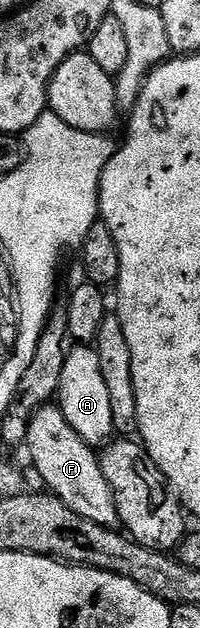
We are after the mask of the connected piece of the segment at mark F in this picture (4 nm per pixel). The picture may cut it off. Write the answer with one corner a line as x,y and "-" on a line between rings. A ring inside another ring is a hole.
56,404
45,405
37,412
31,421
25,445
33,460
32,468
37,469
41,476
40,484
53,496
67,503
75,515
83,515
83,519
91,519
91,523
106,525
108,529
117,529
121,525
111,483
107,483
107,475
103,475
101,470
98,450
79,439
71,423
63,419
63,411

